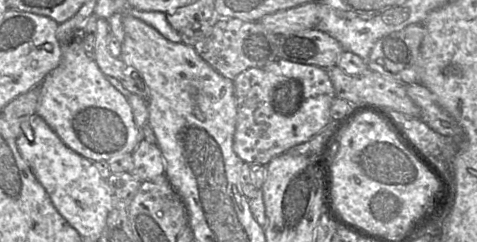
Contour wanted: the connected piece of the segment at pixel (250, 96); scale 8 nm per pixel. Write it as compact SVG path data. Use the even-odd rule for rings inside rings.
M278 59L263 67L241 72L233 84L237 107L233 149L244 163L267 165L274 157L310 140L331 121L330 106L335 92L327 71L318 66Z

